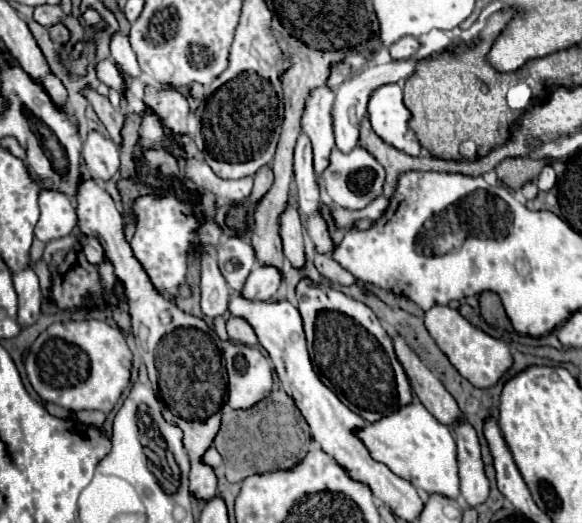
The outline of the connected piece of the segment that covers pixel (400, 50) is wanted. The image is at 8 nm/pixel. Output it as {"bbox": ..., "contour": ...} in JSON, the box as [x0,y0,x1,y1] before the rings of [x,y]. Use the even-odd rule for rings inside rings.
{"bbox":[390,37,418,59],"contour":[[[402,37],[398,43],[390,47],[390,57],[392,59],[410,59],[418,51],[418,41],[414,37]]]}

